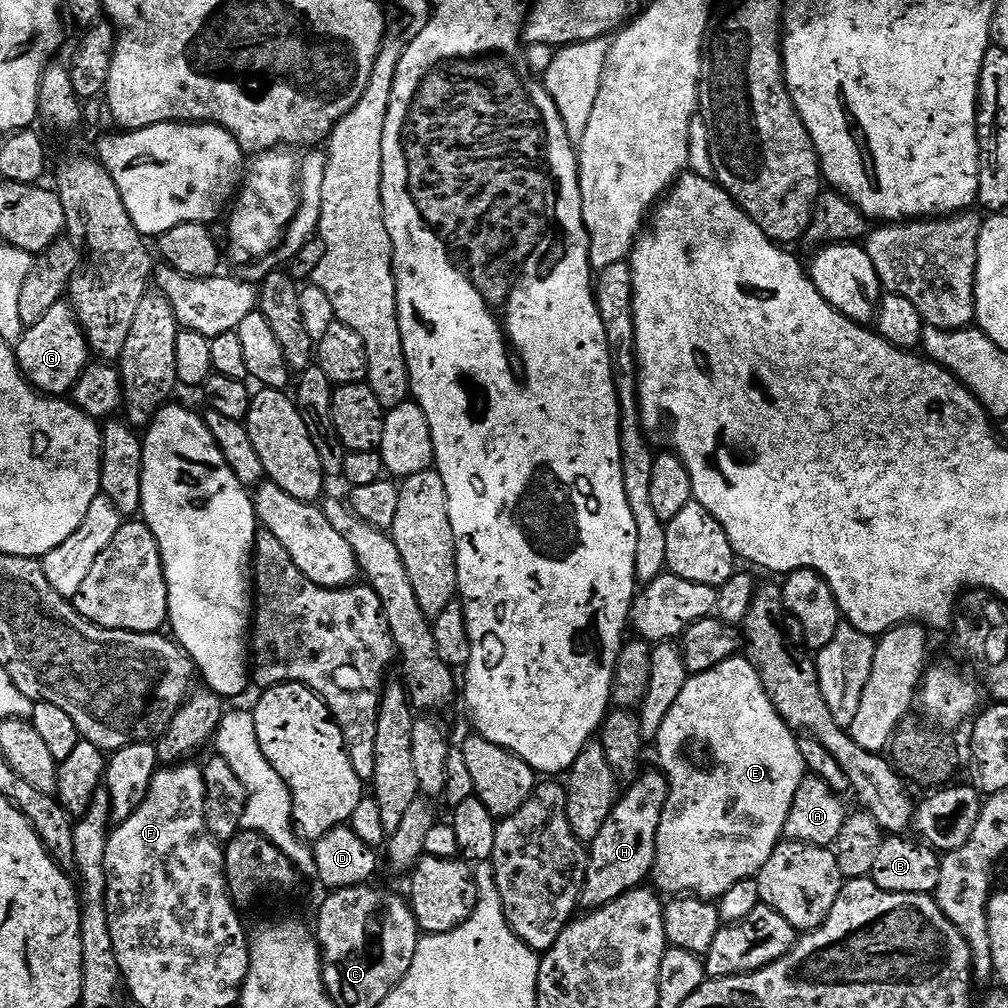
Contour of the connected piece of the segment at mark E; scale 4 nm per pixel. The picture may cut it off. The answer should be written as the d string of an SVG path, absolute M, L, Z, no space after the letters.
M737 654L710 670L689 675L686 686L682 686L682 694L678 694L678 702L670 706L670 714L666 714L666 722L662 722L658 730L654 747L656 747L656 756L660 759L659 771L664 773L668 781L668 797L658 826L656 857L650 877L655 891L660 894L672 892L668 894L695 894L701 898L718 898L726 894L726 890L730 890L734 882L742 882L755 877L762 870L762 866L766 866L766 858L770 858L777 844L781 843L786 818L792 809L796 791L806 778L806 769L804 756L799 753L797 733L789 728L787 722L778 714L778 710L774 710L752 663L745 660L743 655Z

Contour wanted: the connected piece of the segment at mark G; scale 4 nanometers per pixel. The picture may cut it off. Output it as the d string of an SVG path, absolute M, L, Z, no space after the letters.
M61 302L50 306L42 319L25 328L24 337L14 345L20 373L37 392L53 398L64 398L71 393L82 370L90 363L88 339L76 321L71 303Z

